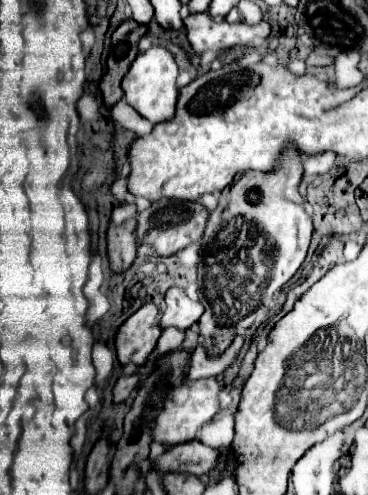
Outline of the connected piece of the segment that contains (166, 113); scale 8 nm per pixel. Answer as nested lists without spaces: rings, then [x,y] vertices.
[[[152,46],[150,50],[142,52],[130,66],[128,74],[122,80],[122,90],[128,100],[128,104],[146,120],[152,124],[160,124],[168,118],[174,116],[176,100],[178,100],[178,88],[176,88],[176,78],[178,78],[178,64],[164,46]]]

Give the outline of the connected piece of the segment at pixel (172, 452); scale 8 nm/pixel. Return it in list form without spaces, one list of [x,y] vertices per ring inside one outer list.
[[[190,440],[188,444],[178,444],[164,450],[152,462],[162,472],[188,472],[188,474],[208,474],[218,466],[220,452],[202,444],[200,440]]]

